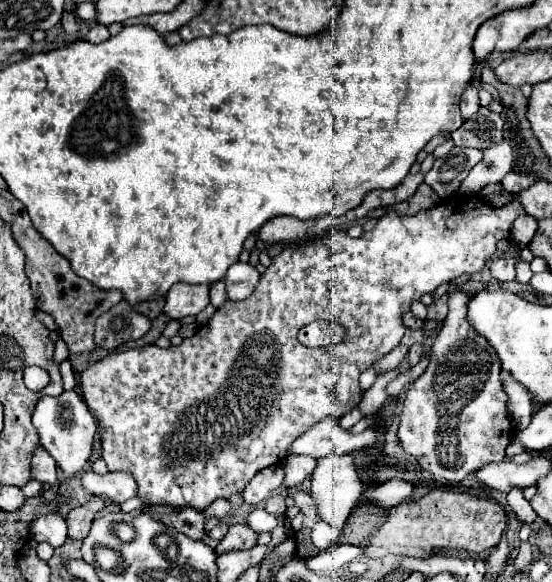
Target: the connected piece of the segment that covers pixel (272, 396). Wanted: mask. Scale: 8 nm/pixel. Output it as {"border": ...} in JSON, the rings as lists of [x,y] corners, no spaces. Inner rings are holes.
{"border":[[[513,195],[513,201],[503,205],[503,207],[491,207],[485,201],[477,197],[453,197],[447,201],[441,201],[439,205],[419,211],[415,215],[401,215],[397,211],[389,211],[379,219],[373,231],[363,233],[361,237],[353,239],[345,231],[331,231],[325,237],[301,243],[301,245],[291,245],[285,247],[273,263],[265,269],[265,273],[259,279],[259,285],[255,291],[243,299],[243,301],[227,301],[221,305],[215,315],[209,319],[205,327],[201,327],[193,337],[183,339],[179,347],[169,347],[161,349],[157,345],[145,345],[141,349],[127,349],[127,351],[113,351],[99,363],[91,365],[81,373],[81,393],[83,399],[89,407],[89,411],[97,419],[97,427],[101,433],[101,449],[103,449],[103,459],[109,467],[109,471],[125,471],[131,473],[133,479],[137,481],[137,497],[145,505],[167,505],[167,507],[193,507],[193,509],[205,509],[209,507],[215,499],[219,497],[231,497],[235,493],[241,493],[247,483],[255,477],[265,467],[271,467],[275,463],[281,463],[289,455],[289,447],[293,441],[303,435],[307,429],[311,429],[315,423],[323,421],[325,417],[341,417],[347,411],[351,411],[359,401],[361,401],[361,387],[359,387],[359,375],[371,367],[377,359],[381,359],[385,353],[393,351],[403,333],[405,325],[401,323],[401,315],[409,309],[413,299],[419,299],[421,293],[433,293],[441,283],[449,283],[451,279],[463,275],[463,273],[479,273],[497,253],[497,243],[501,239],[507,239],[511,235],[511,225],[517,217],[525,215],[525,209],[517,203],[517,195]],[[311,321],[329,321],[329,323],[339,323],[347,329],[347,337],[323,349],[317,353],[317,349],[307,349],[299,345],[297,341],[297,331],[305,327]]]}

